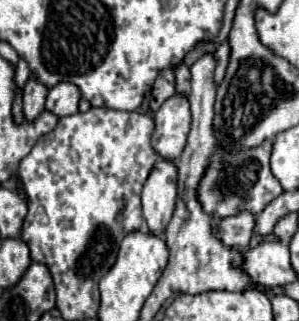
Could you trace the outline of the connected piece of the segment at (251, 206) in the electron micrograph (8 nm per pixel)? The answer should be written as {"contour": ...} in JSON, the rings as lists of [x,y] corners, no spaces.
{"contour":[[[265,140],[257,148],[247,148],[237,154],[225,152],[225,150],[215,150],[211,164],[199,184],[199,200],[205,208],[207,214],[217,216],[217,218],[227,218],[233,214],[239,214],[243,210],[251,214],[259,214],[271,200],[275,200],[283,188],[279,180],[273,176],[269,168],[269,158],[271,158],[271,142]]]}

